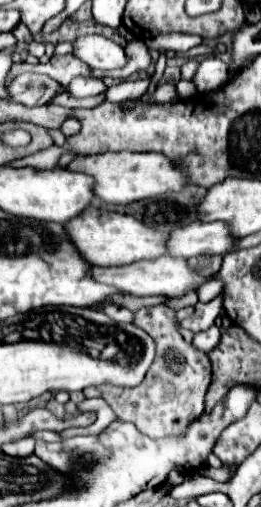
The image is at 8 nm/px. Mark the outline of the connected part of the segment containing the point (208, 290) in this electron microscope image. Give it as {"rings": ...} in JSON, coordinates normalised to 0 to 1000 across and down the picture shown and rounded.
{"rings":[[[812,550],[793,554],[755,572],[759,592],[774,598],[808,594],[854,574],[854,558],[843,552]]]}

